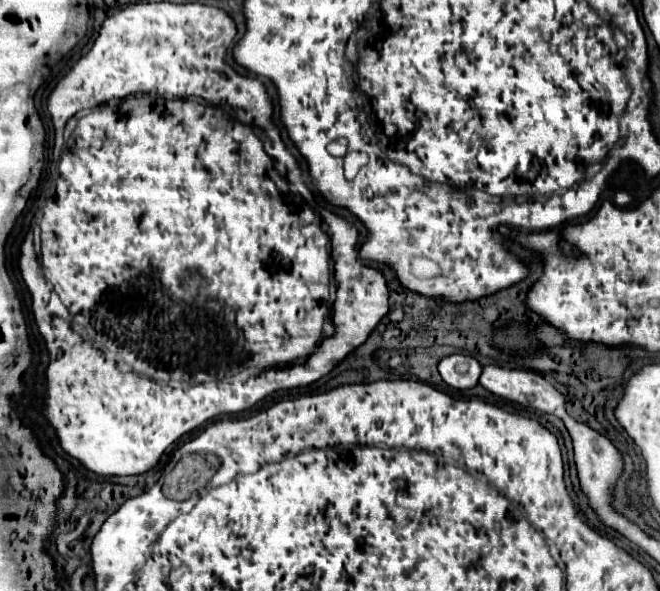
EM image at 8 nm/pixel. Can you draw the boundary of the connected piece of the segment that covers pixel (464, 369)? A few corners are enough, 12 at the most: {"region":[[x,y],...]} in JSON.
{"region":[[467,355],[439,361],[439,373],[455,389],[479,383],[481,365]]}

